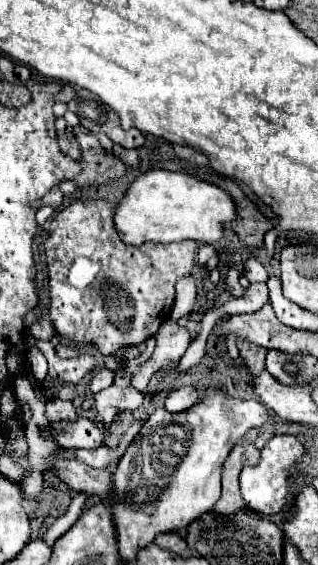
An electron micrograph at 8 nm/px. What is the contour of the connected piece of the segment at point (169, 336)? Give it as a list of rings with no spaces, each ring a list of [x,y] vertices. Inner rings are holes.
[[[169,318],[159,328],[155,339],[153,356],[145,364],[141,364],[133,374],[133,386],[139,392],[147,392],[147,386],[155,372],[159,372],[161,368],[171,368],[181,360],[191,342],[191,334],[187,332],[187,328],[181,328],[175,320]]]

